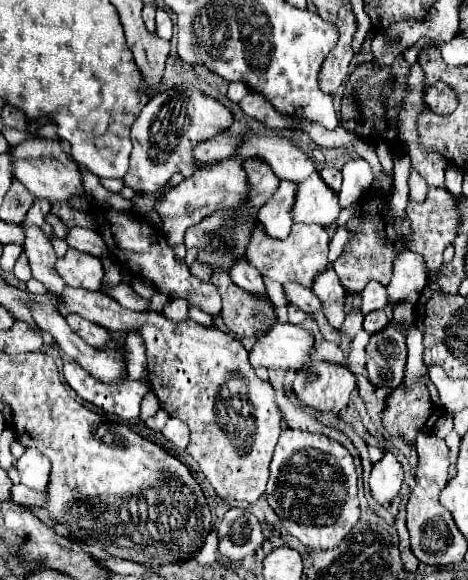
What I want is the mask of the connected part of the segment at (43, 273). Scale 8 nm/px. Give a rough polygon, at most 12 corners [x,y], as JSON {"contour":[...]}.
{"contour":[[25,225],[23,253],[49,293],[66,287],[41,227]]}

